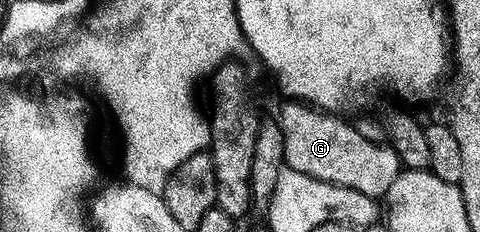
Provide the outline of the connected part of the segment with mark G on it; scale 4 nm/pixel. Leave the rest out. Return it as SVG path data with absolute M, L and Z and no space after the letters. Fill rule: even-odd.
M289 102L282 110L279 123L283 130L286 165L323 182L349 187L374 198L384 197L391 182L403 171L397 152L388 143L369 142L349 120L340 120L329 112L332 111L304 102Z

